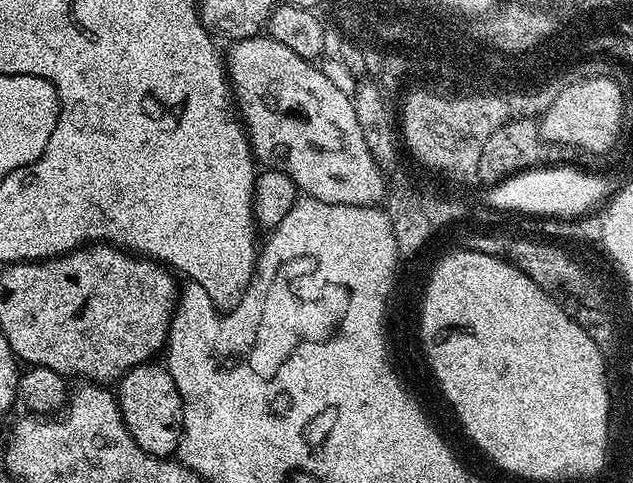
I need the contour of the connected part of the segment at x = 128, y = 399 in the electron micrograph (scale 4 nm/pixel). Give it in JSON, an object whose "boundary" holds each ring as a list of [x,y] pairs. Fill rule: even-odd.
{"boundary":[[[162,362],[142,363],[124,371],[117,383],[117,398],[121,417],[137,445],[145,453],[160,457],[171,457],[180,450],[185,434],[185,408],[183,398]]]}

